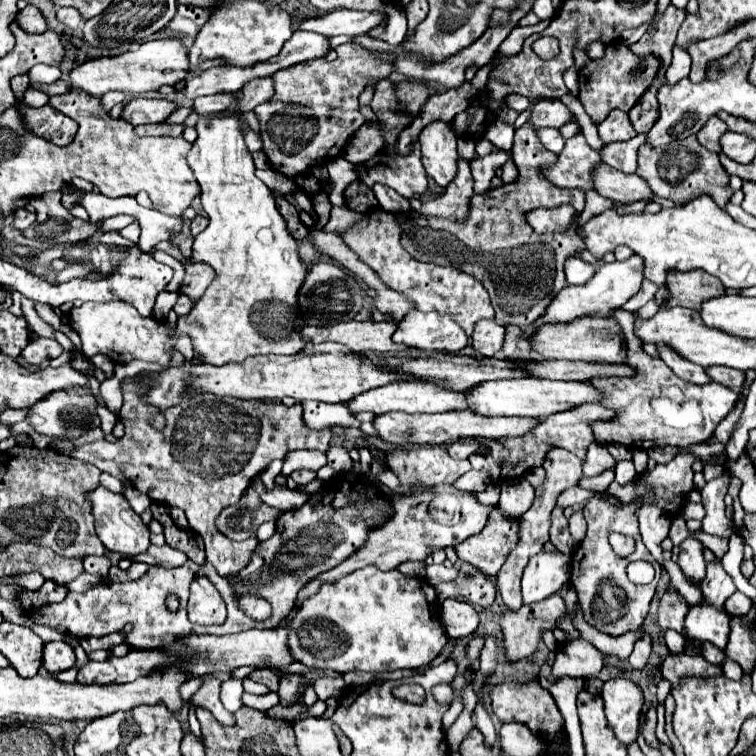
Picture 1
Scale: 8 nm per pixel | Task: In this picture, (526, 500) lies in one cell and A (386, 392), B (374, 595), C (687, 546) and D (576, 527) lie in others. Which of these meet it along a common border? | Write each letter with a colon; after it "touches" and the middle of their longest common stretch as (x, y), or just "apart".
A: apart
B: apart
C: apart
D: apart

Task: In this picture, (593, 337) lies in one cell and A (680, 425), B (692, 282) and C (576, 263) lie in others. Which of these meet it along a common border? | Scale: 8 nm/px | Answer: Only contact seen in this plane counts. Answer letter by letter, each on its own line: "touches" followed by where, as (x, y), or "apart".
A: touches (622, 336)
B: apart
C: apart

